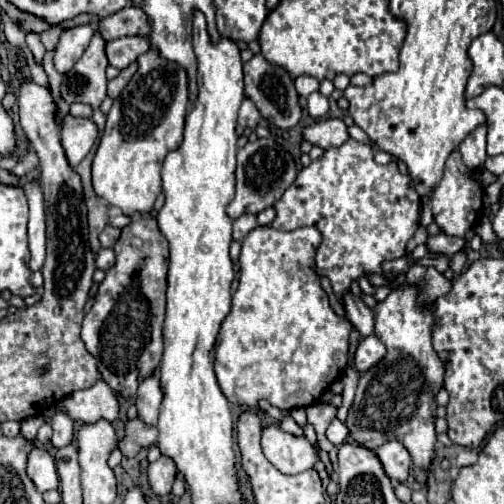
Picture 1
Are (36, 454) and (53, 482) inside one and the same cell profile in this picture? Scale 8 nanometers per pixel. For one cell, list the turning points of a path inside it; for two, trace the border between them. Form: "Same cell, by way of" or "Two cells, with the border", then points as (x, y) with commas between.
Same cell, by way of (45, 467)

